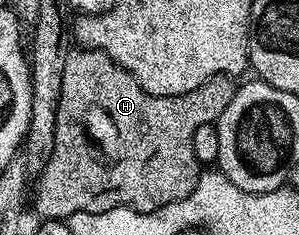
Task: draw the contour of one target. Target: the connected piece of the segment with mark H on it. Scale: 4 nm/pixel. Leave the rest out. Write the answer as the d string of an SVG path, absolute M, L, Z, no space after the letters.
M74 47L69 50L64 62L63 79L60 82L59 105L56 107L55 143L52 146L52 155L48 159L44 171L37 174L38 186L32 189L32 209L39 213L42 219L65 219L77 213L99 213L100 211L112 211L113 209L135 209L141 213L155 213L157 209L168 207L168 203L176 203L184 199L196 187L200 166L196 159L196 151L192 151L192 138L195 137L199 127L212 125L218 122L220 115L224 115L224 107L232 103L232 95L236 88L233 76L223 75L208 79L196 91L188 91L184 95L172 95L161 97L160 95L148 95L136 79L128 71L124 71L110 56L99 49L83 49Z

